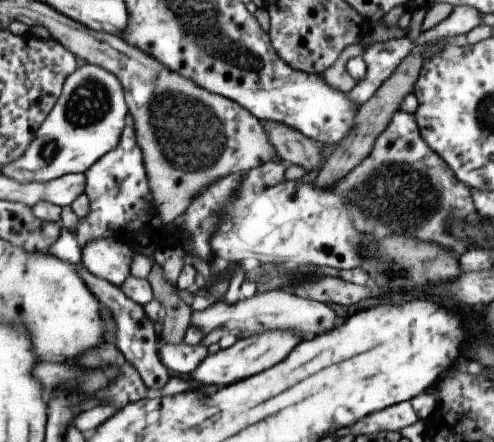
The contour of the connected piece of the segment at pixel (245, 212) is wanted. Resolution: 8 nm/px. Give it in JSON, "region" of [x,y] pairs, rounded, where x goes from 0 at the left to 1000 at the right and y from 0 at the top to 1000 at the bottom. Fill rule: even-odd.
{"region":[[[804,249],[781,292],[761,310],[741,357],[668,430],[638,428],[634,414],[607,416],[605,405],[573,410],[577,378],[579,369],[559,353],[547,367],[530,369],[530,376],[488,396],[488,419],[455,466],[455,477],[443,493],[439,527],[425,541],[425,566],[433,581],[447,581],[466,602],[480,595],[500,602],[573,597],[579,609],[591,611],[634,602],[709,611],[727,600],[723,561],[737,534],[745,534],[747,545],[753,538],[765,543],[789,523],[810,523],[834,536],[842,532],[846,541],[879,548],[927,579],[947,566],[966,563],[939,541],[923,543],[901,527],[901,518],[909,516],[909,495],[899,500],[903,486],[911,493],[927,486],[953,507],[964,486],[955,473],[947,423],[927,410],[897,362],[854,317],[838,256]]]}

